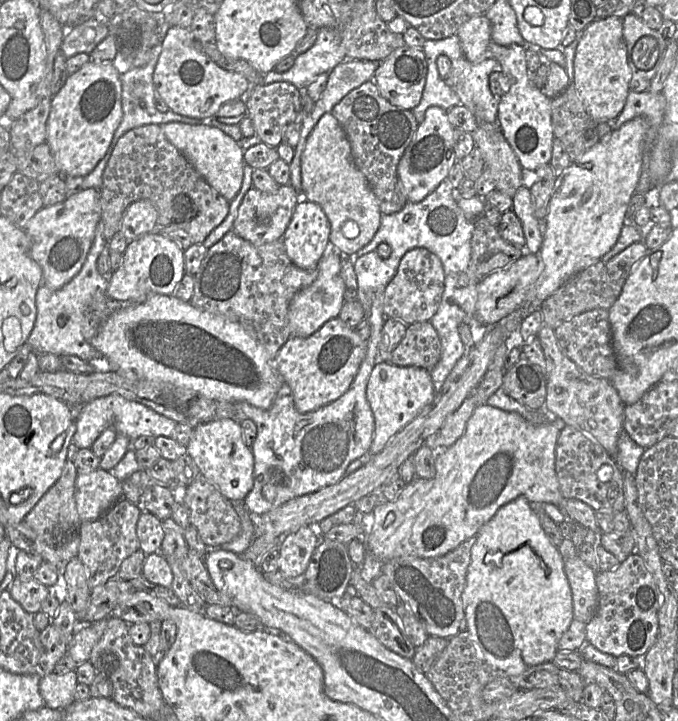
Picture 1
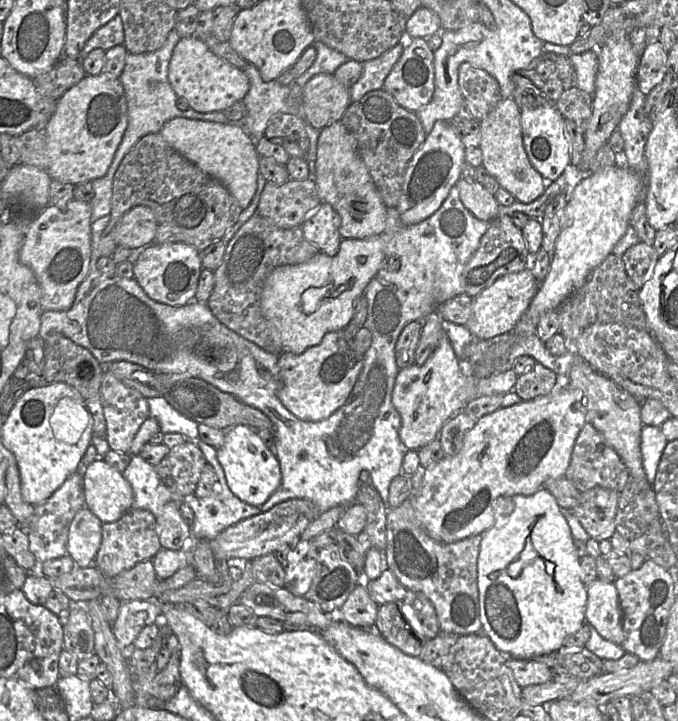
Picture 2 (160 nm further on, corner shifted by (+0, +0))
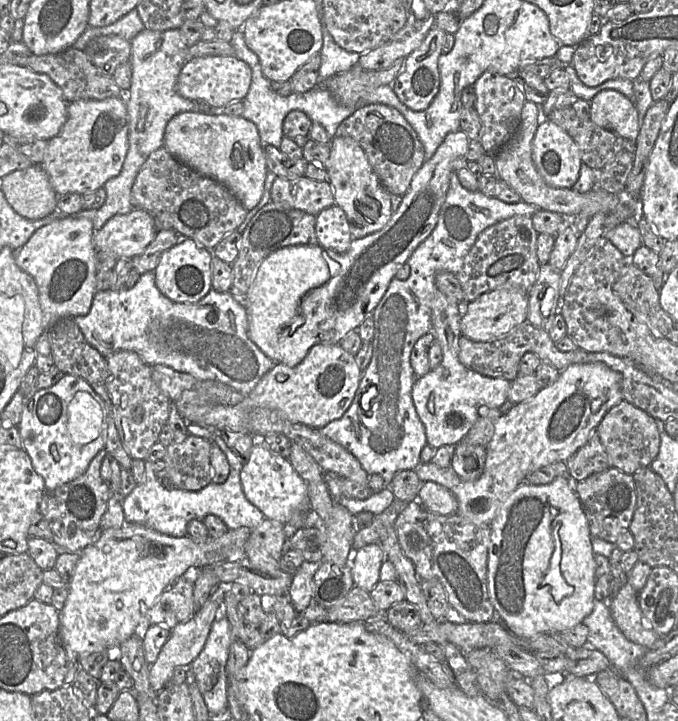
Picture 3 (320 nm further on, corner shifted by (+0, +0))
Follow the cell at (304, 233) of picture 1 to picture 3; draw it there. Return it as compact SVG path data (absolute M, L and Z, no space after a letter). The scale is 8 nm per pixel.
M337 204L316 215L315 233L319 245L337 253L347 252L353 240L346 213Z

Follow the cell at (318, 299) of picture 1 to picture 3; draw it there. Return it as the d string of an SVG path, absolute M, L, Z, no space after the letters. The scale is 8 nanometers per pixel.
M460 131L449 133L434 155L426 160L412 178L398 209L379 231L353 239L345 253L321 245L294 245L280 248L259 265L248 294L246 313L251 341L275 363L295 367L317 344L340 344L341 340L368 317L384 296L399 268L407 263L415 249L432 233L450 185L451 173L465 166L470 139Z

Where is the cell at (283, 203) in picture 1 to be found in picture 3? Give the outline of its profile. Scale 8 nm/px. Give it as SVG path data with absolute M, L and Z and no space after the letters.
M305 176L293 179L277 177L271 187L270 202L315 216L336 204L329 181L316 181Z

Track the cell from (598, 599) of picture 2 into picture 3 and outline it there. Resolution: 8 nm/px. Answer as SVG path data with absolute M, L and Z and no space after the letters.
M629 583L607 602L613 620L628 640L649 649L660 638L645 620L637 592Z

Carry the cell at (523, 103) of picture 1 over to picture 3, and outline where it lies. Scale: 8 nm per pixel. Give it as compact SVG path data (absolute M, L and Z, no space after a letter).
M546 118L539 123L532 141L532 158L545 182L557 188L572 188L581 169L580 150L575 141L553 121Z

